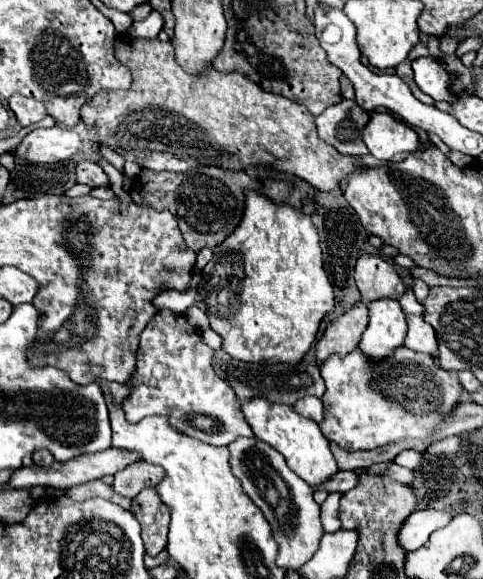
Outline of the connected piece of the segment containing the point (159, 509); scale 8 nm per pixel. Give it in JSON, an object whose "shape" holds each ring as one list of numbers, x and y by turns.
{"shape":[[154,488,142,490,132,500,132,514,142,526,142,540,148,554,158,554,166,548,168,524,170,524,170,508,158,498]]}

